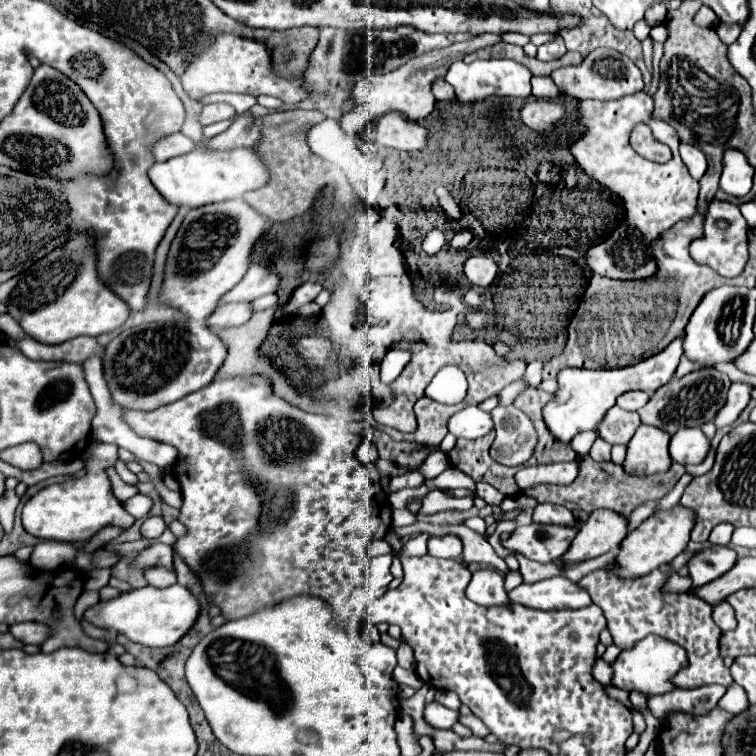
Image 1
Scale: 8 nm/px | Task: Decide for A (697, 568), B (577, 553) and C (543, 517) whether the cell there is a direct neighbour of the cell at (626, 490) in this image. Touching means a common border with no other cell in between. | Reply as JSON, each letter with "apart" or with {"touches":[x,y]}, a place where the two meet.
{"A":"apart","B":{"touches":[610,509]},"C":{"touches":[556,503]}}

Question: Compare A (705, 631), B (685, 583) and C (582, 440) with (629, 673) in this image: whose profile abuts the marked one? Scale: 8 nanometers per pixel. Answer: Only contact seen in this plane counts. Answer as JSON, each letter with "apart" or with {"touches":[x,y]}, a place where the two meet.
{"A":{"touches":[671,641]},"B":"apart","C":"apart"}

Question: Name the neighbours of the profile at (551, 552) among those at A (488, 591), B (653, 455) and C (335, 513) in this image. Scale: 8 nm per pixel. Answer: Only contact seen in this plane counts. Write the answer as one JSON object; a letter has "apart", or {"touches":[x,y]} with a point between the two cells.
{"A":"apart","B":"apart","C":"apart"}

